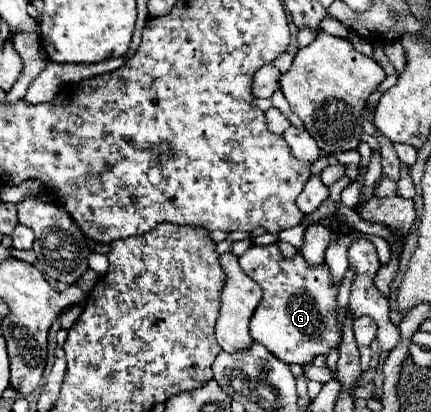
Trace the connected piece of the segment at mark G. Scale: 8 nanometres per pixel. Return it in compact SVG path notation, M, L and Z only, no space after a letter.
M277 244L251 246L239 264L263 288L263 298L251 316L251 336L269 352L287 364L307 364L317 354L327 356L333 346L339 346L341 332L337 330L337 290L331 286L327 264L311 268L303 256L285 260Z

